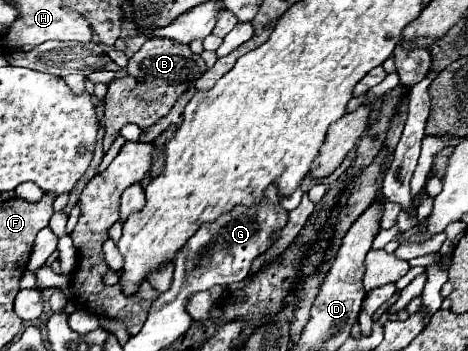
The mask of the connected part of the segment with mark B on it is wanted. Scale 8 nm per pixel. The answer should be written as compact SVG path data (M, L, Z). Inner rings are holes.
M152 37L148 39L138 53L134 53L128 61L126 67L126 77L114 79L108 85L108 93L104 97L106 101L106 111L102 119L104 127L104 139L102 139L102 149L104 153L110 149L112 141L118 137L120 127L124 123L136 123L142 129L152 127L158 119L166 117L172 105L178 101L178 97L196 81L204 75L206 65L200 55L194 55L190 47L178 45L176 41ZM142 77L142 81L138 81Z

